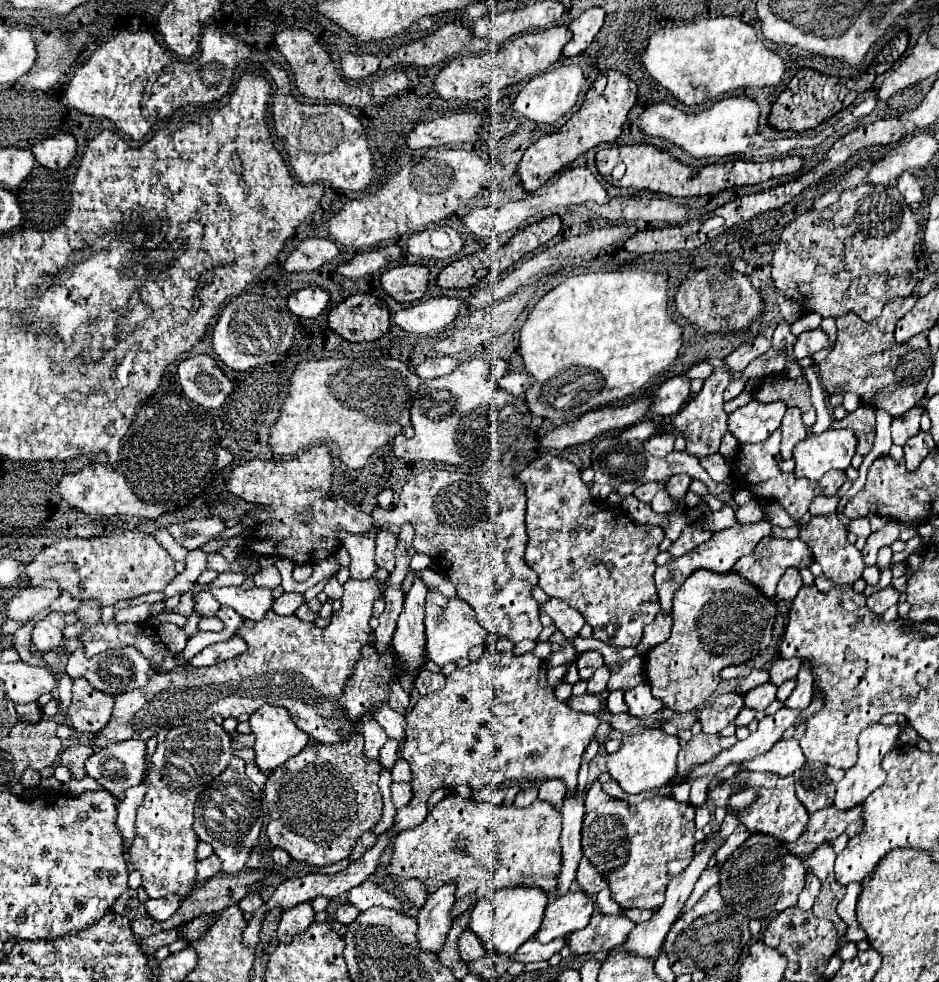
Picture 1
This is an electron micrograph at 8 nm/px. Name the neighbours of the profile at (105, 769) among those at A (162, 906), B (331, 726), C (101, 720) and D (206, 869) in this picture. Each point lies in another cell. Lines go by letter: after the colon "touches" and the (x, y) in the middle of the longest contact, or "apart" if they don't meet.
A: apart
B: touches (120, 741)
C: apart
D: apart

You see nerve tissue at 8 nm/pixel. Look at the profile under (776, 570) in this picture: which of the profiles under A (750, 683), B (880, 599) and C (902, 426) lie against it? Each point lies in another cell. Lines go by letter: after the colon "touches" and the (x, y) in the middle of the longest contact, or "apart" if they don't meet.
A: apart
B: apart
C: apart

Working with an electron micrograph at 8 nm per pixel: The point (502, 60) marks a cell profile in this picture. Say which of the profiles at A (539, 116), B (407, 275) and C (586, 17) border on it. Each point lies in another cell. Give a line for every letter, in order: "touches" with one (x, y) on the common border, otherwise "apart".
A: touches (544, 71)
B: apart
C: touches (568, 41)

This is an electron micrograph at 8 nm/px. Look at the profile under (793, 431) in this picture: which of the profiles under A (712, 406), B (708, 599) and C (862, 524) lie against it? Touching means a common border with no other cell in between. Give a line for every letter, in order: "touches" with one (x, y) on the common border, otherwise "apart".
A: apart
B: apart
C: apart

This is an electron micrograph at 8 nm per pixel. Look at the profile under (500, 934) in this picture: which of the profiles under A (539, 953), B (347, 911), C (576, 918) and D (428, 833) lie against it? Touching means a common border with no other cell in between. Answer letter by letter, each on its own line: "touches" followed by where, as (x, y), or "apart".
A: touches (522, 944)
B: apart
C: touches (542, 917)
D: touches (515, 886)

